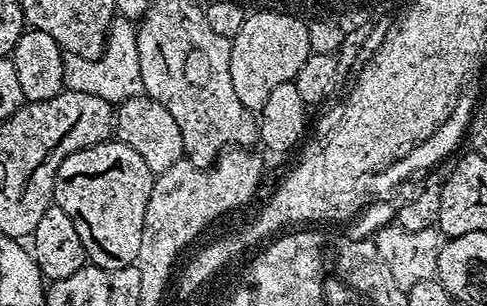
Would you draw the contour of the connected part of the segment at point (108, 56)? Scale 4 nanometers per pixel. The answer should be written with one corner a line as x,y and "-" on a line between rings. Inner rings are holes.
117,16
112,28
108,31
108,42
100,57
86,59
73,53
64,59
64,87
74,91
86,91
86,95
98,95
98,99
106,99
119,103
139,97
144,93
142,83
142,63
138,63
137,26
127,17

